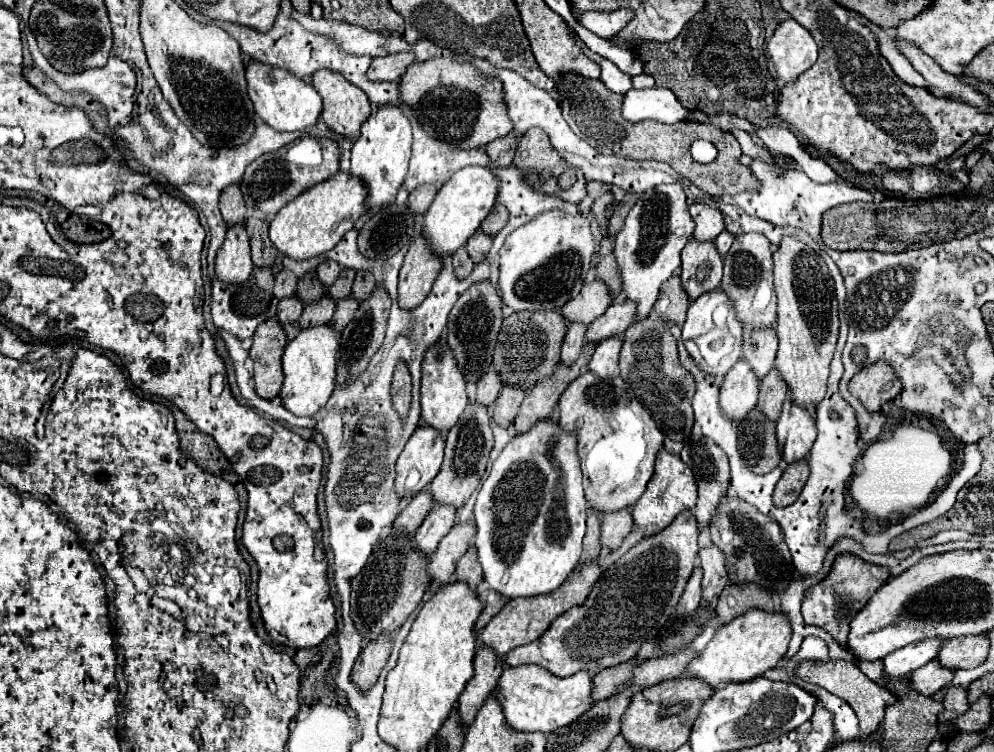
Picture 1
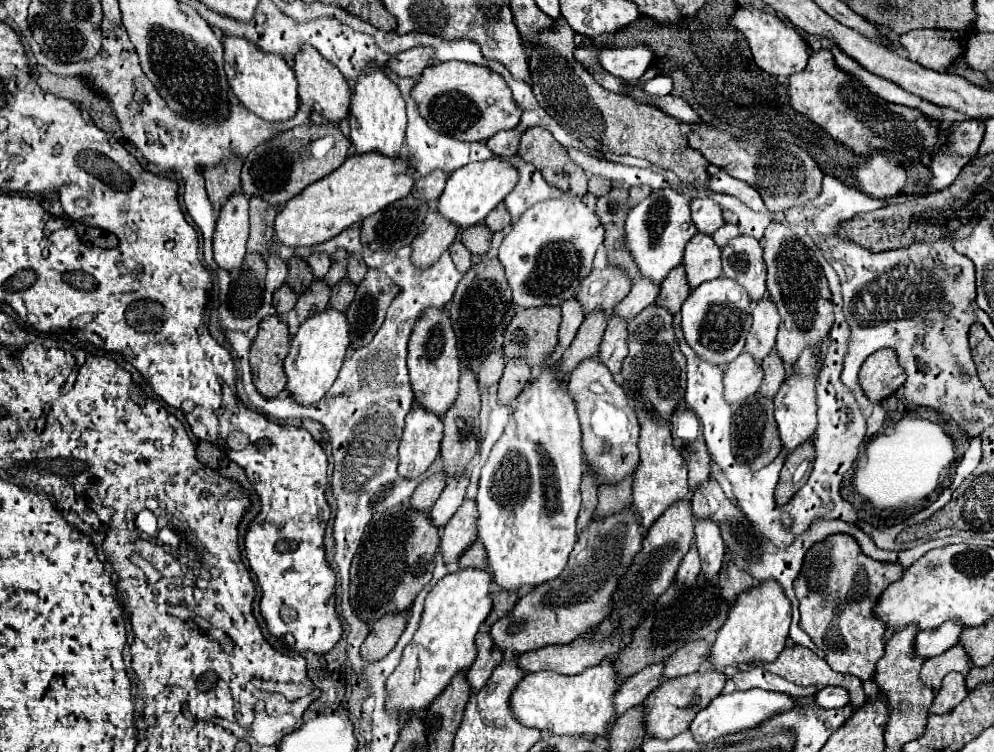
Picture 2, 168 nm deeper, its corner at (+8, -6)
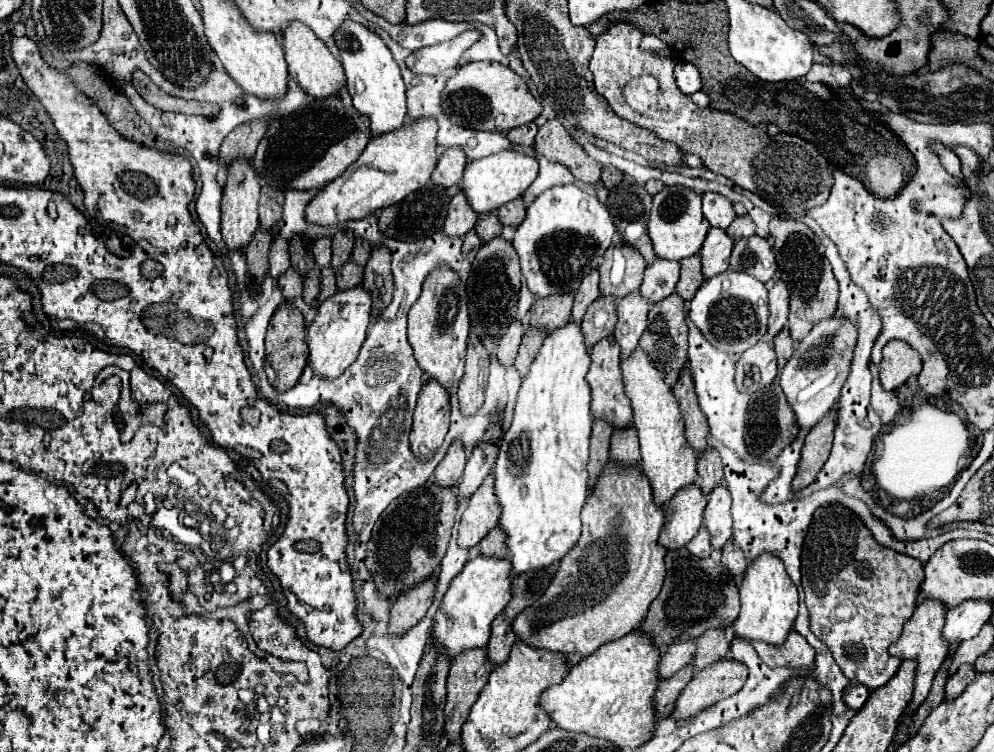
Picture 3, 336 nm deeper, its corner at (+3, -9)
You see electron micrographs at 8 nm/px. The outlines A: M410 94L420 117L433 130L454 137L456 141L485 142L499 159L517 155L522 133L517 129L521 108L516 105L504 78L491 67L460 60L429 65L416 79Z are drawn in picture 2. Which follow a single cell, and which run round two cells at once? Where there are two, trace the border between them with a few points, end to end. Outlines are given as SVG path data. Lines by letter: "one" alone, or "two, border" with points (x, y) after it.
A: two, border (516, 128), (498, 131), (485, 142)

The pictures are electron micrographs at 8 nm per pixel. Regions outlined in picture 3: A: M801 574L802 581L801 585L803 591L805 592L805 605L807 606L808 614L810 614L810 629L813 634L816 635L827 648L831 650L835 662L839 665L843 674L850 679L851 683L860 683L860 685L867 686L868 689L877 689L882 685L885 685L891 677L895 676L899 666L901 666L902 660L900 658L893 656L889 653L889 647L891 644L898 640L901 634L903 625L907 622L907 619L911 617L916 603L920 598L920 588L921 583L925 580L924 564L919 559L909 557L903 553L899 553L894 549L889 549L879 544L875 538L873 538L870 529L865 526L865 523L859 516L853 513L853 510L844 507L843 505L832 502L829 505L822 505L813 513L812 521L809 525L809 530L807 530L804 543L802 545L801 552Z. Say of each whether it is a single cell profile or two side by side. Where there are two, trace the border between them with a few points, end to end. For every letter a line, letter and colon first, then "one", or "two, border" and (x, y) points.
A: one

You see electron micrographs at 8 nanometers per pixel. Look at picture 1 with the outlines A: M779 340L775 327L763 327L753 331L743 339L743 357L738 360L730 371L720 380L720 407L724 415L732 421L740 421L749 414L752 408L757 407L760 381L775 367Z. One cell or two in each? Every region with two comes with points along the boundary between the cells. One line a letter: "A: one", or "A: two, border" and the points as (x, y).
A: two, border (742, 358), (748, 362), (755, 375), (760, 379)

